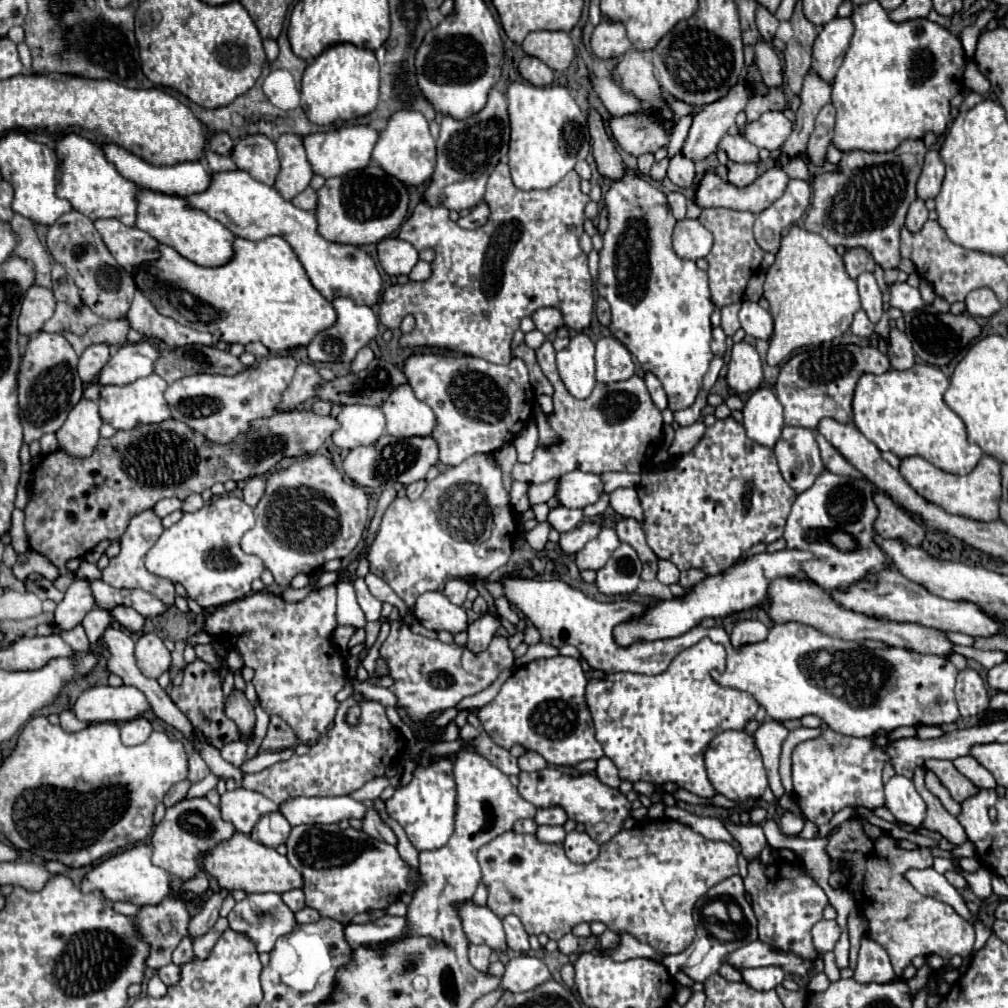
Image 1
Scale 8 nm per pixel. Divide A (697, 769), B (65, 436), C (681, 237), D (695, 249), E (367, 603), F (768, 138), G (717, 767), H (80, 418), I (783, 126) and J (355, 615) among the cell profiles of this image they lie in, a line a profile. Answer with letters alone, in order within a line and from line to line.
A
B H
C D
E
F I
G
J

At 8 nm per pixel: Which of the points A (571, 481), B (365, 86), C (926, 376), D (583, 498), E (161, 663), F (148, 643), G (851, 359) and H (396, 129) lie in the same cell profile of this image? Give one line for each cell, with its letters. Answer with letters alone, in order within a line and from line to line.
A D
B
C
E F
G
H

